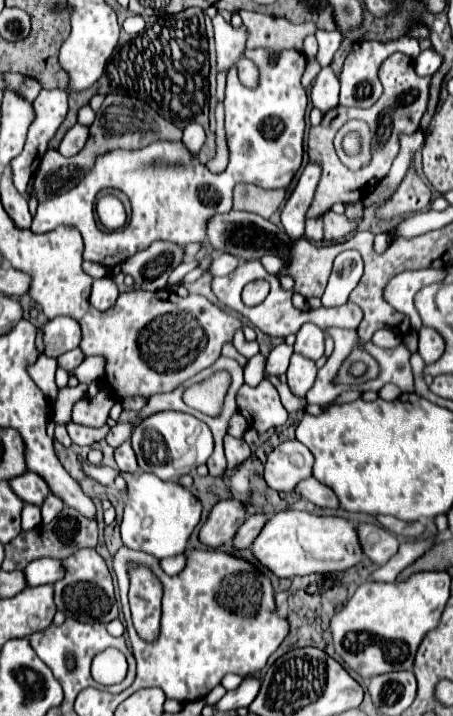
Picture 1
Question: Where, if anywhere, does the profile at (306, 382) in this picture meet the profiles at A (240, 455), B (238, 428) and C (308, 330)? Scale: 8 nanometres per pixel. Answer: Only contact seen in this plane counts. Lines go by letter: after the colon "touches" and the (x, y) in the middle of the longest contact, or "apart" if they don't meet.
A: apart
B: apart
C: touches (304, 356)

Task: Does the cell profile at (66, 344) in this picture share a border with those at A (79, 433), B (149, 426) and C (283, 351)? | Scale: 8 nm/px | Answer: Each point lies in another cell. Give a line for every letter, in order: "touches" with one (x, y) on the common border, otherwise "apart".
A: apart
B: apart
C: apart

